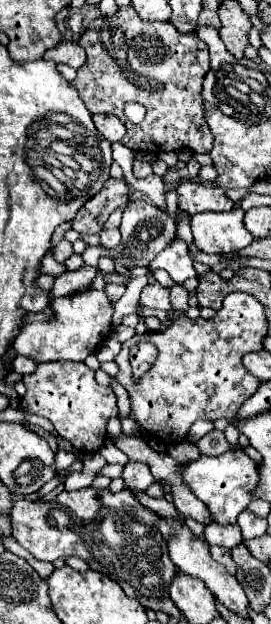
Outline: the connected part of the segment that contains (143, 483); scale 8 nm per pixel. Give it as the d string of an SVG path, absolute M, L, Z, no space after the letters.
M130 461L124 467L122 479L126 481L126 487L130 491L146 491L152 483L156 483L156 479L150 473L150 467L146 463L136 463L136 461Z

